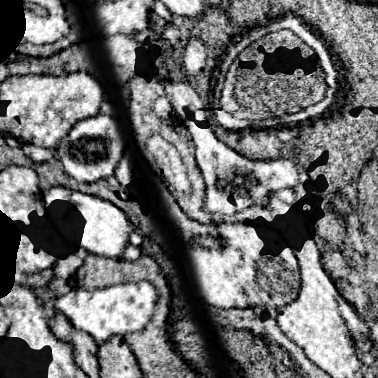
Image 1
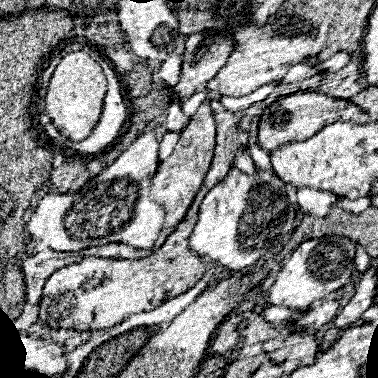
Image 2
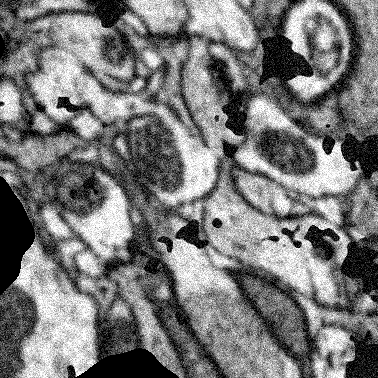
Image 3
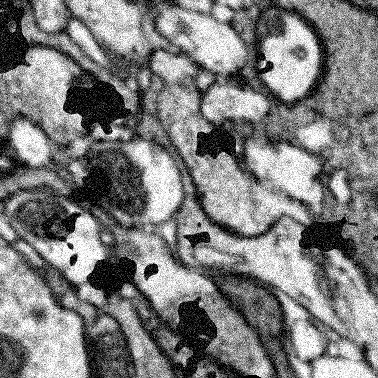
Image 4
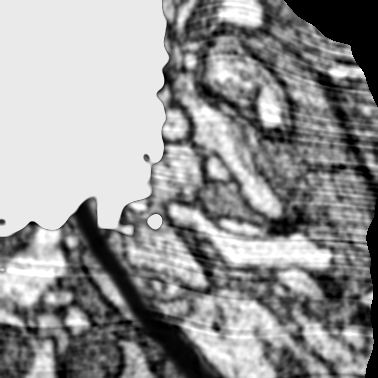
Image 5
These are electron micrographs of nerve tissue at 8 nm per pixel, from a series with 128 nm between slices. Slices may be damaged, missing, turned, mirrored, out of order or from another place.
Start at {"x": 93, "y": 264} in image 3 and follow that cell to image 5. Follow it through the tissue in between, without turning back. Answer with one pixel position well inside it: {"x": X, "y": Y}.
{"x": 77, "y": 320}

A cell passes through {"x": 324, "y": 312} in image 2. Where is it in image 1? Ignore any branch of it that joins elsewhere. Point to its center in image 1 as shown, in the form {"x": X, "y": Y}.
{"x": 120, "y": 309}

